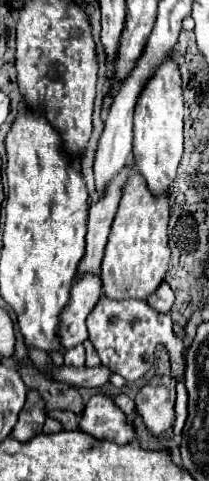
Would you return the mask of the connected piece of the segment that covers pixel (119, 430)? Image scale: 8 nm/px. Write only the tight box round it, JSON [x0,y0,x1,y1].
[79,394,135,444]

